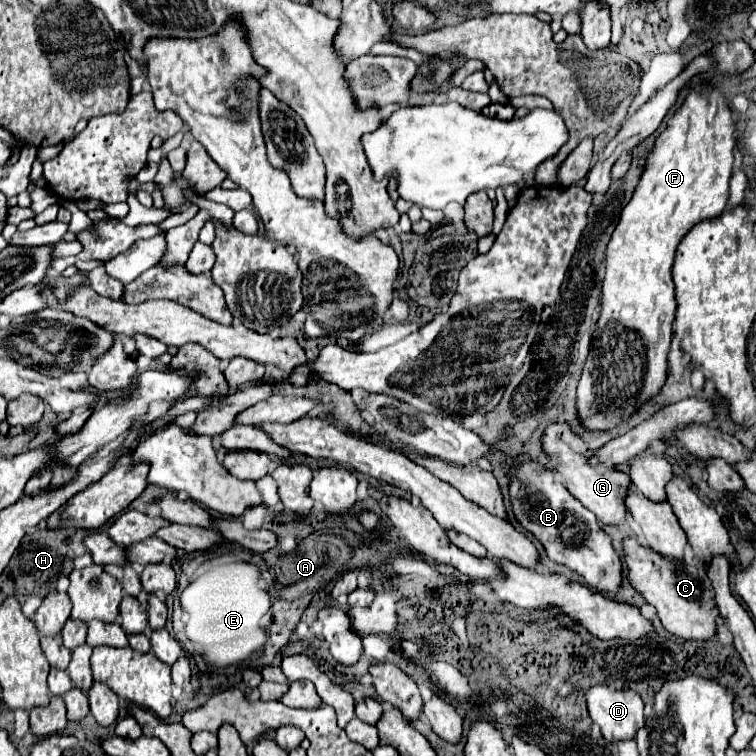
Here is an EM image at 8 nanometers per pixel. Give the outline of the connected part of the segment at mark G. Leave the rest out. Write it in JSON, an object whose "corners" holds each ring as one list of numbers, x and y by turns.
{"corners":[[564,421,550,423,542,435,542,449,546,451,546,455,550,459,556,457,554,471,562,475,566,489,576,499,580,499,582,505,586,505,598,517,598,521,602,521,606,525,620,525,626,521,624,495,630,487,628,475,618,471,616,467,592,467,592,465,588,465,588,459,594,455,594,451,588,447,588,443,582,437,578,437,572,431,570,423,564,423]]}

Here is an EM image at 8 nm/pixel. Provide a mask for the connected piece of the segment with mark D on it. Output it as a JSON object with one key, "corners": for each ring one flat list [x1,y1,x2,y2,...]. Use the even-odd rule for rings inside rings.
{"corners":[[594,685,586,691,586,701,590,717,600,725,606,741,634,739,636,731,644,727,644,703,636,691]]}

